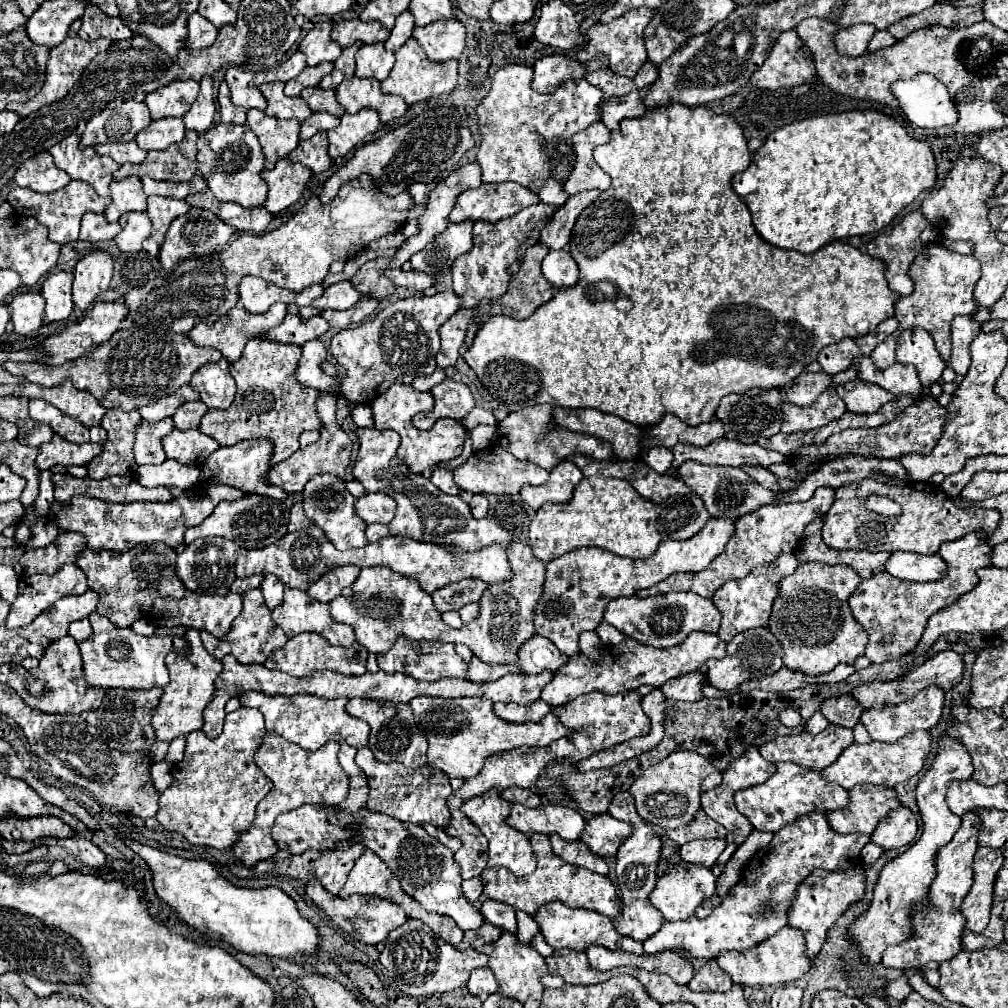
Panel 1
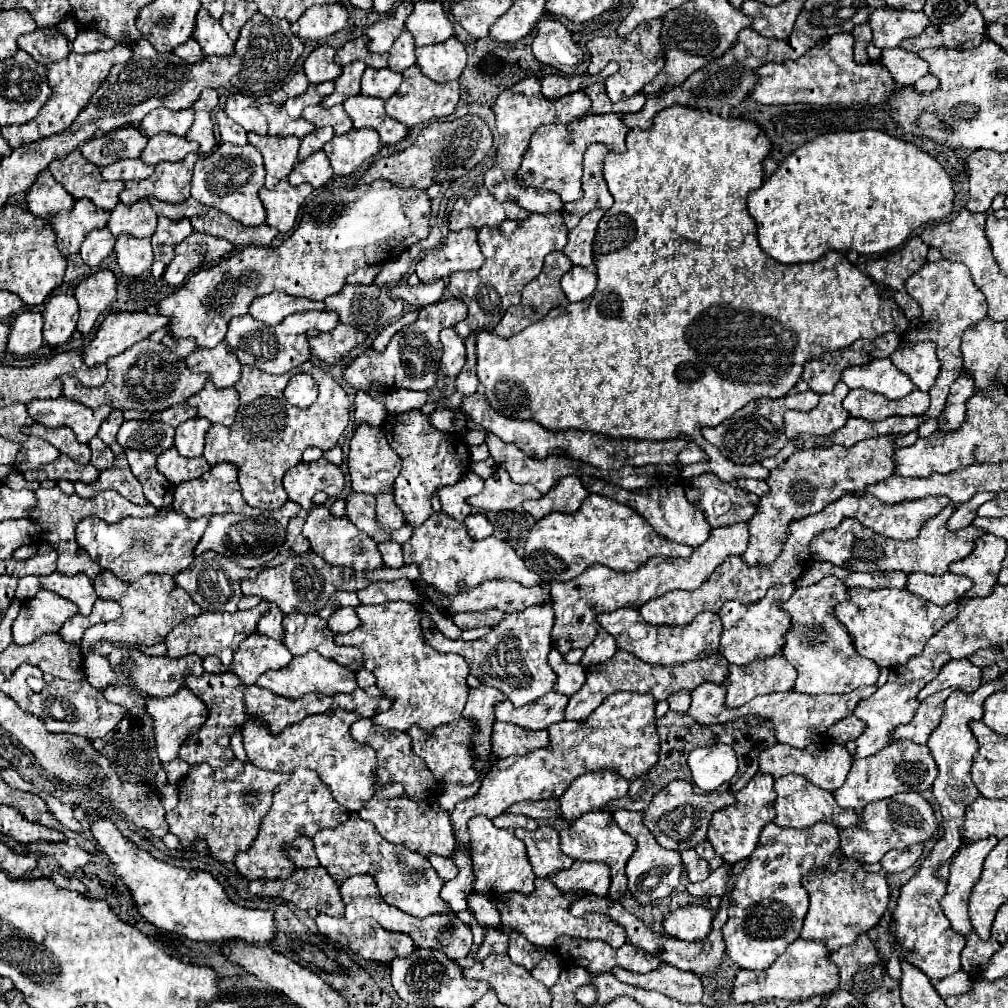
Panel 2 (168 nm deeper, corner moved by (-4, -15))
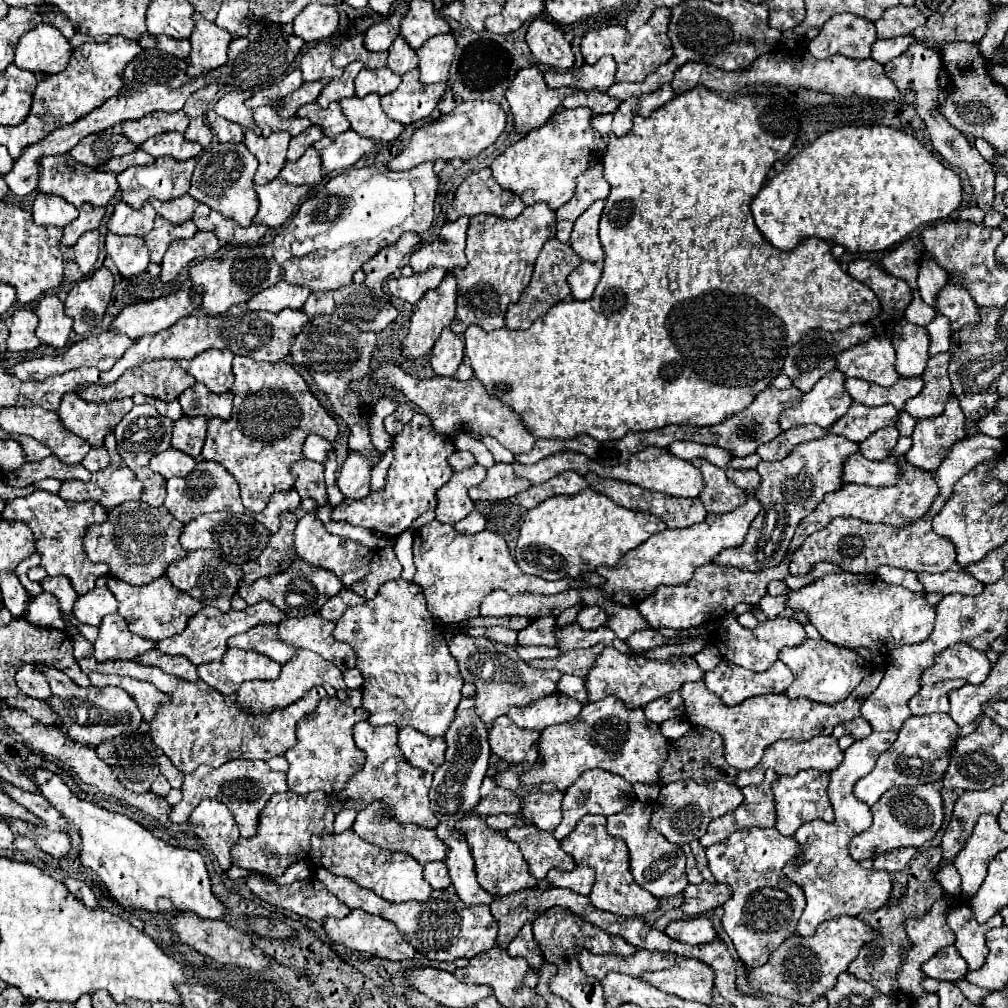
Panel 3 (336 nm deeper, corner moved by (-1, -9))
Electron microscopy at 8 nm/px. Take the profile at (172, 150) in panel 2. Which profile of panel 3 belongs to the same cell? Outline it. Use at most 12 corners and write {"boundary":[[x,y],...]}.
{"boundary":[[180,132],[152,136],[140,148],[154,158],[190,160],[202,146]]}

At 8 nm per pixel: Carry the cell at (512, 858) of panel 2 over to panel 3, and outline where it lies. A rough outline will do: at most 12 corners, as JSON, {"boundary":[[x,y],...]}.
{"boundary":[[478,814],[456,824],[492,896],[536,886],[520,848]]}

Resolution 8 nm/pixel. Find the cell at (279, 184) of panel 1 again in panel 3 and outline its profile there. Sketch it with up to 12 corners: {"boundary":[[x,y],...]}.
{"boundary":[[280,178],[254,190],[254,222],[280,228],[310,188]]}

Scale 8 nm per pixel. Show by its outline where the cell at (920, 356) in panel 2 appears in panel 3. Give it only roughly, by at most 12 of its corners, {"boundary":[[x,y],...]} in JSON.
{"boundary":[[900,320],[896,372],[918,378],[930,358],[926,328]]}

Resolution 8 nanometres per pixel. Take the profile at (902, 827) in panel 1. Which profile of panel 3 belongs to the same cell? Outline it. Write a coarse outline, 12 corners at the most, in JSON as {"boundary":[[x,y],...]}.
{"boundary":[[900,848],[874,858],[876,870],[904,870],[916,848]]}

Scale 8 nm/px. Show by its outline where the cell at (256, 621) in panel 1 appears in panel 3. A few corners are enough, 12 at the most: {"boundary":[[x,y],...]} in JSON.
{"boundary":[[228,648],[198,676],[222,694],[246,680],[278,678],[282,666],[264,654]]}

